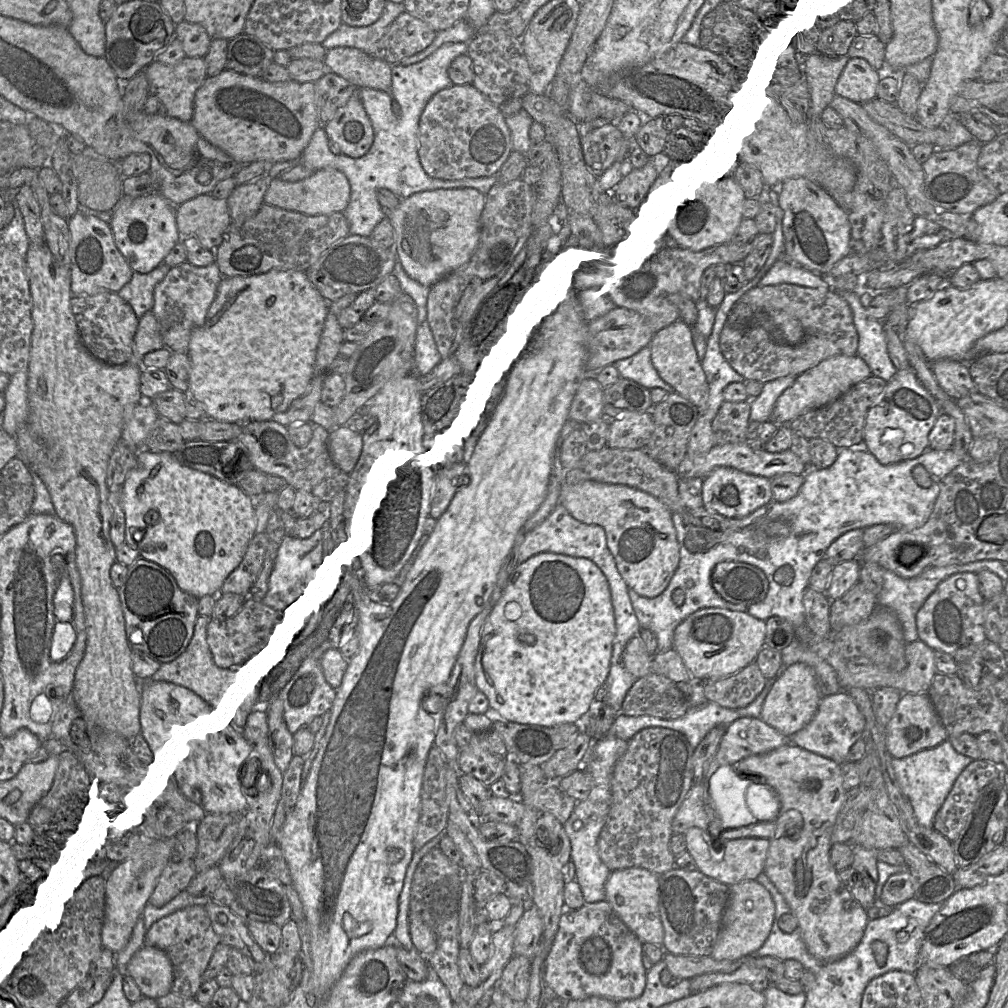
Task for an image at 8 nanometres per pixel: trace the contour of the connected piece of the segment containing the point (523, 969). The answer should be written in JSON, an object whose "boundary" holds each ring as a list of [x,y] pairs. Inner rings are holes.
{"boundary":[[[513,956],[505,966],[500,979],[494,984],[516,1001],[525,1001],[530,986],[532,960],[524,956]]]}

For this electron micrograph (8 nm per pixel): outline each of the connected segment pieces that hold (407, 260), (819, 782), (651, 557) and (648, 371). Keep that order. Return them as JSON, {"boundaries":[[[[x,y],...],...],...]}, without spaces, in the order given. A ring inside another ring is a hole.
{"boundaries":[[[[441,189],[401,199],[386,218],[394,229],[395,253],[407,275],[430,287],[465,265],[476,250],[486,195],[476,189]]],[[[789,742],[775,750],[748,756],[734,766],[743,778],[768,785],[777,795],[780,808],[773,821],[758,821],[746,826],[717,832],[723,840],[736,838],[765,838],[770,847],[764,873],[770,878],[798,920],[803,940],[809,953],[823,962],[834,962],[851,953],[860,943],[869,916],[867,909],[855,899],[850,889],[838,877],[838,871],[830,860],[832,832],[836,819],[845,802],[843,764],[813,753]]],[[[582,481],[573,485],[563,484],[559,503],[576,520],[598,525],[604,529],[608,549],[629,589],[645,598],[655,598],[665,591],[678,568],[679,545],[672,512],[661,501],[646,492],[626,485]]],[[[648,346],[629,357],[614,361],[611,365],[616,368],[621,377],[633,380],[644,387],[657,386],[664,390],[674,391],[674,388],[665,382],[654,369]]]]}

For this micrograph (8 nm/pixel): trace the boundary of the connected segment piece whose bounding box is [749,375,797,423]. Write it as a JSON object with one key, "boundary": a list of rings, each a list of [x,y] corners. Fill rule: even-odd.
{"boundary":[[[788,375],[764,383],[761,393],[755,398],[749,398],[750,422],[763,423],[770,420],[777,399],[794,383],[796,378],[797,376]]]}

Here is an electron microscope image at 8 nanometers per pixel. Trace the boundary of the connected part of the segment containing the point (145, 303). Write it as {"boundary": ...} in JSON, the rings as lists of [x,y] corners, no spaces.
{"boundary":[[[162,263],[147,274],[134,272],[131,280],[117,292],[132,307],[138,319],[152,310],[154,288],[170,268]]]}

